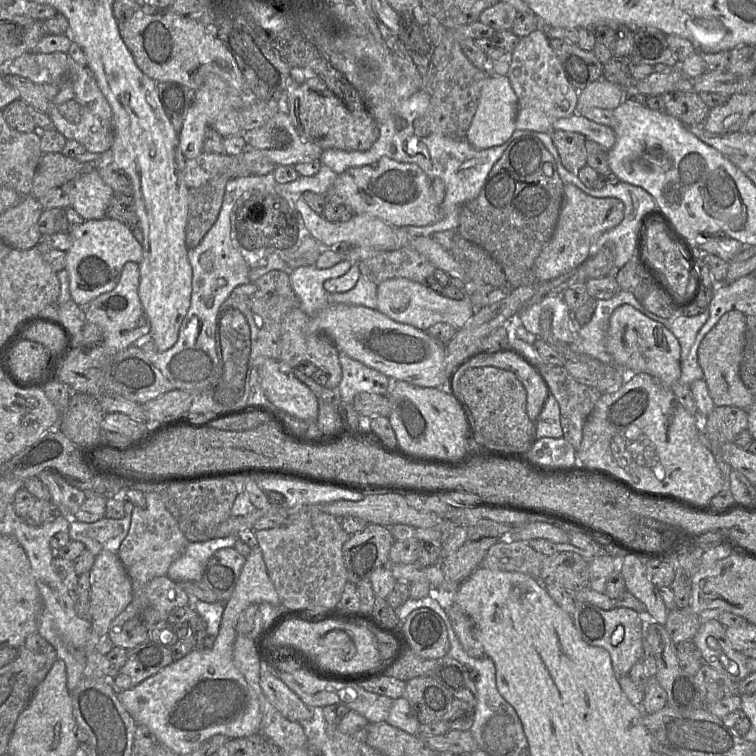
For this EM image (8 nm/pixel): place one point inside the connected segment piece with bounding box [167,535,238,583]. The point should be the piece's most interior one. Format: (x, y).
(190, 566)

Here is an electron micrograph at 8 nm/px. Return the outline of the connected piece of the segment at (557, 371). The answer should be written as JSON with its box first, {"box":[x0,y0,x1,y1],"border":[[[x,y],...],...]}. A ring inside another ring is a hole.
{"box":[514,352,602,451],"border":[[[521,352],[514,354],[535,368],[545,380],[550,394],[555,397],[560,407],[562,437],[577,451],[582,442],[585,421],[602,394],[594,387],[577,382],[564,366],[536,366]]]}

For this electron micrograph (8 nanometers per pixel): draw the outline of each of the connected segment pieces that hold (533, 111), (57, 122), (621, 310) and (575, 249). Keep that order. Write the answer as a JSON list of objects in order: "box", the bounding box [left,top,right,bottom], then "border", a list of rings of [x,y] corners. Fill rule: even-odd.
[{"box":[507,28,579,133],"border":[[[542,28],[520,38],[511,53],[507,76],[518,99],[515,128],[551,133],[554,123],[577,112],[579,92],[569,83],[562,64]]]},{"box":[5,52,114,154],"border":[[[26,52],[10,61],[5,66],[5,71],[6,74],[27,78],[38,85],[53,85],[58,88],[47,114],[53,128],[66,140],[77,141],[89,153],[102,154],[111,149],[114,141],[112,109],[89,69],[75,62],[67,52],[49,54]],[[68,101],[75,101],[81,106],[81,119],[77,124],[67,121],[60,112],[60,107]]]},{"box":[606,306,681,388],"border":[[[633,306],[617,307],[609,320],[606,350],[616,366],[627,374],[646,373],[663,386],[671,388],[681,377],[681,346],[678,339],[663,323],[650,319]]]},{"box":[534,184,624,282],"border":[[[564,184],[564,197],[554,233],[534,263],[537,282],[553,280],[568,273],[591,256],[591,247],[608,230],[621,223],[624,204],[617,198],[595,198],[574,184]]]}]

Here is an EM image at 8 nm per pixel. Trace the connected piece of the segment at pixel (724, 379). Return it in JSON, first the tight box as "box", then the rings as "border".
{"box":[698,310,755,410],"border":[[[738,310],[726,312],[705,335],[698,348],[698,362],[715,406],[734,406],[747,410],[755,396],[749,392],[739,376],[745,346],[746,315]]]}

